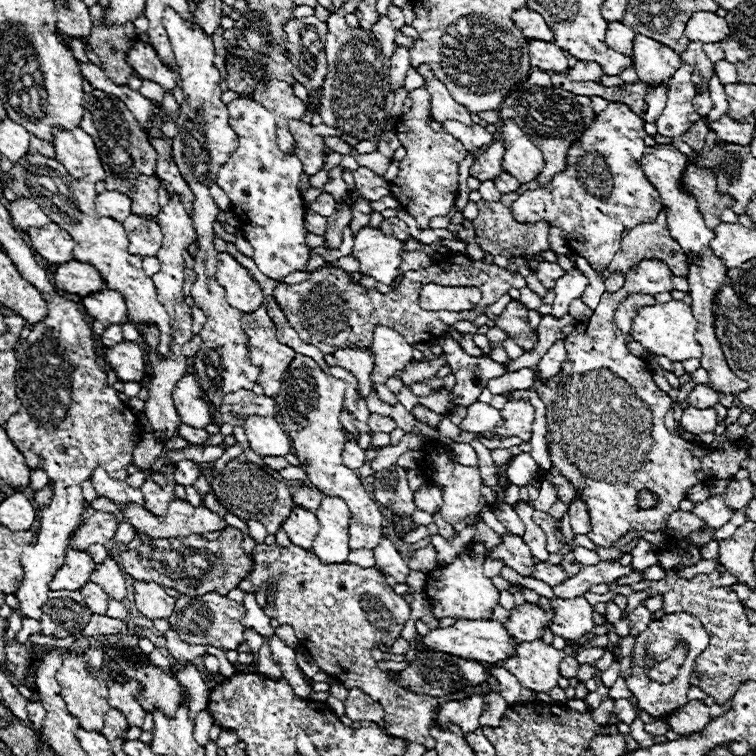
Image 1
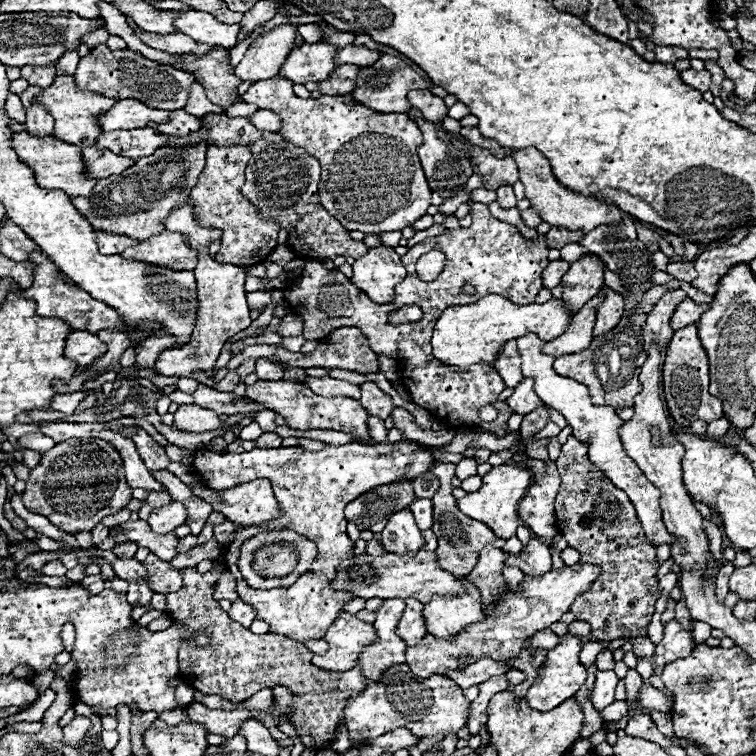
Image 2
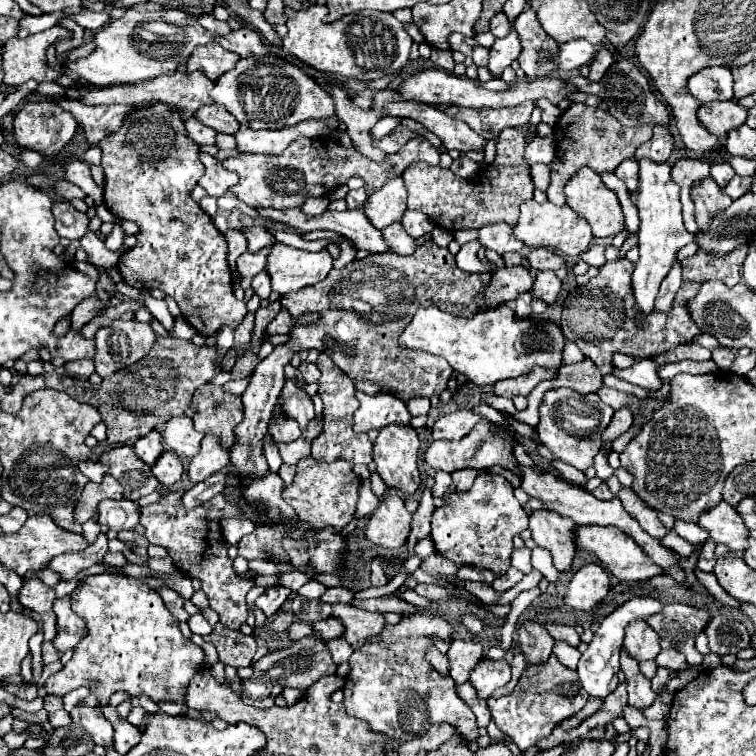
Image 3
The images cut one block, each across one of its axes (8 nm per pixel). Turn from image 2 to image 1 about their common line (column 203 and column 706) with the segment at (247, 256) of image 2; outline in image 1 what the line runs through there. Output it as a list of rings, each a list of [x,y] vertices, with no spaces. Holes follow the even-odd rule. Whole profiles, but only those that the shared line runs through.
[[[694,162],[688,164],[682,176],[684,188],[698,200],[698,208],[706,220],[706,226],[716,228],[720,224],[720,214],[734,202],[730,196],[720,196],[714,186],[714,174],[698,168]]]

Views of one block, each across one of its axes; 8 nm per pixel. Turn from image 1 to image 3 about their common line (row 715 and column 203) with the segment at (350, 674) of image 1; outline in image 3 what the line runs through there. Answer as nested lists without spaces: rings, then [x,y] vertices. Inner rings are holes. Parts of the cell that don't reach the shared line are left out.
[[[208,382],[194,392],[186,416],[194,420],[198,432],[218,436],[222,448],[230,450],[230,446],[234,446],[234,428],[244,418],[242,398]]]

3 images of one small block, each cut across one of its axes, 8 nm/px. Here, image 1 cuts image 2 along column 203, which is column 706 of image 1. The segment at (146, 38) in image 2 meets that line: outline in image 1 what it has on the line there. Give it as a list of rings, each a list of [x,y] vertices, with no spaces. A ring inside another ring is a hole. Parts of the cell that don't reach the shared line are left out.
[[[712,42],[712,44],[704,44],[704,52],[710,58],[710,62],[720,62],[724,60],[724,50],[720,46],[720,42]]]

